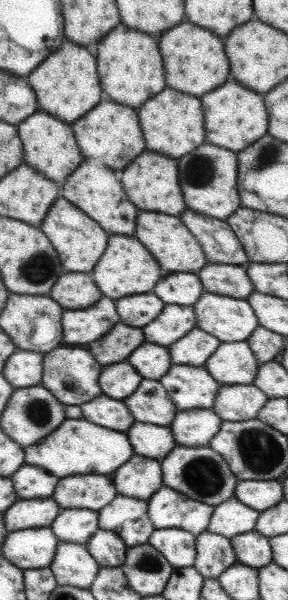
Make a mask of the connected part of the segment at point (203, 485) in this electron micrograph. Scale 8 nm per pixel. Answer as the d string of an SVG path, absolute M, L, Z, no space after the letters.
M176 445L159 462L159 465L162 485L177 491L180 495L185 495L188 499L215 506L234 496L238 479L233 476L223 458L211 450L208 445L205 447Z

